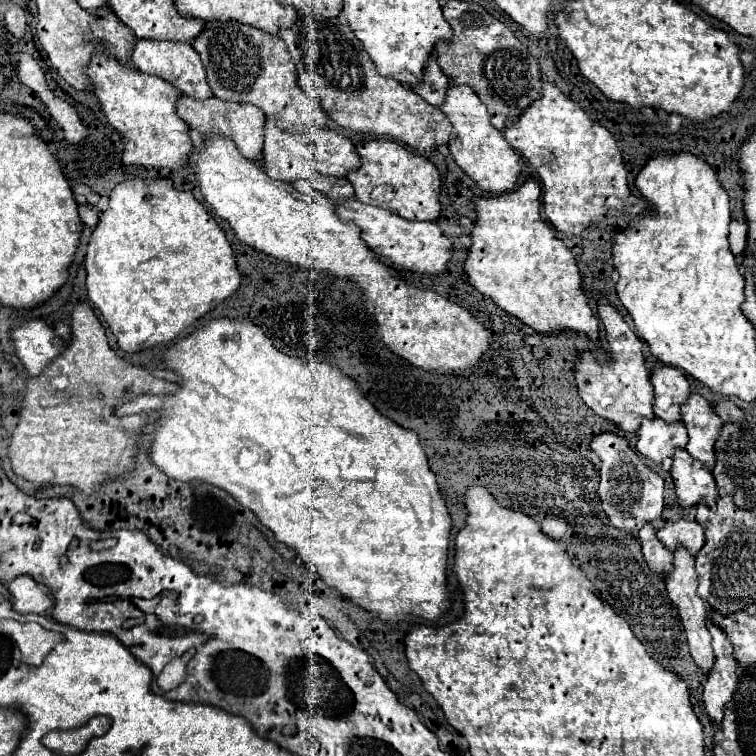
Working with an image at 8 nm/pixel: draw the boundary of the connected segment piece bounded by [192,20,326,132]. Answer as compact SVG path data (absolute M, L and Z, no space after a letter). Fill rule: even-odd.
M208 20L200 36L194 38L192 48L200 54L202 64L206 68L206 80L212 88L212 94L220 100L232 100L232 102L248 102L258 106L266 116L276 116L280 128L290 132L300 132L304 128L322 128L326 126L326 114L312 114L312 108L306 100L306 94L302 86L298 84L298 76L294 62L290 62L290 52L286 50L286 44L282 38L272 36L268 32L260 32L258 28L252 28L248 24L240 24L236 20L232 22L214 22Z

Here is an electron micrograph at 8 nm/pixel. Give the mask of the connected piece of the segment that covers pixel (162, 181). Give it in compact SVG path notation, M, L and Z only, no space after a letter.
M128 178L120 184L116 184L116 188L110 192L110 200L108 200L108 210L100 212L100 220L96 224L96 228L92 230L90 242L86 246L86 258L84 258L84 266L86 266L86 288L88 288L88 298L90 302L102 312L106 324L110 326L112 334L118 340L118 346L124 352L138 352L150 346L158 346L158 344L166 344L173 342L180 337L182 333L191 328L192 322L198 320L200 316L204 316L206 312L210 312L218 302L226 300L238 286L240 286L240 272L236 268L234 262L234 254L232 248L224 236L224 232L218 228L216 220L204 210L204 206L190 194L190 192L182 192L176 190L172 186L170 178Z

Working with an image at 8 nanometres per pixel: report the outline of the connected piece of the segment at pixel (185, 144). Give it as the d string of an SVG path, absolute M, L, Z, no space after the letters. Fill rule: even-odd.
M96 44L86 74L92 80L92 92L108 122L122 132L128 142L122 154L126 166L178 170L186 164L192 140L188 124L176 114L174 104L180 96L178 88L172 88L172 84L160 76L142 74L134 66L124 66L120 60L114 60L104 52L104 44Z

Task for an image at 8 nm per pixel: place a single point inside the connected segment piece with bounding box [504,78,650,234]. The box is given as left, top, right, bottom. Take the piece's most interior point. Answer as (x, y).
(577, 161)

